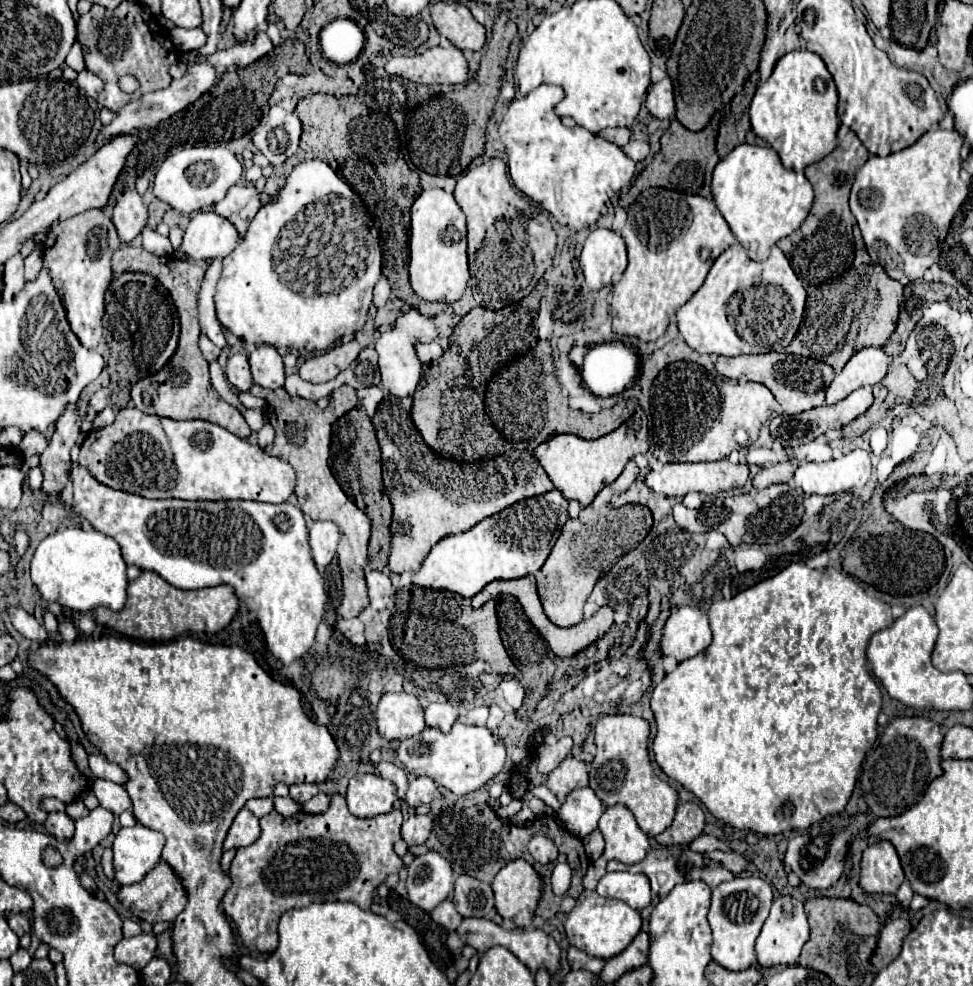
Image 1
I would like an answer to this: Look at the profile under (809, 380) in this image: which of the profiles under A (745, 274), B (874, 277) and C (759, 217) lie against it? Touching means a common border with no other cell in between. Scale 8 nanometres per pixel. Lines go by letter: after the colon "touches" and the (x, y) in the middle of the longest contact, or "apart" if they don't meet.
A: touches (749, 354)
B: touches (801, 355)
C: apart

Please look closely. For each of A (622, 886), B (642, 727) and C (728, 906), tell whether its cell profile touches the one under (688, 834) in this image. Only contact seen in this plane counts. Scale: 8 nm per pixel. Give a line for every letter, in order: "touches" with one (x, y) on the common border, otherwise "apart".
A: apart
B: touches (672, 820)
C: apart

